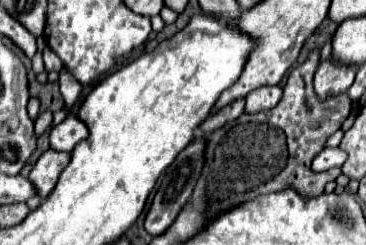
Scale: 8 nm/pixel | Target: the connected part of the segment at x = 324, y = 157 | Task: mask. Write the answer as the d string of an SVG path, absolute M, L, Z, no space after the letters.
M324 148L318 152L318 156L312 160L312 170L314 172L324 172L334 166L342 166L346 160L346 152L340 148Z

